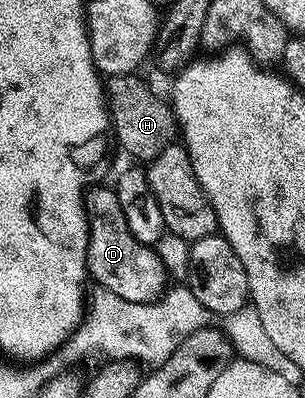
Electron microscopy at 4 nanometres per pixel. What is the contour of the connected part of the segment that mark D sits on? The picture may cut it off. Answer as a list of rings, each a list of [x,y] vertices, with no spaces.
[[[95,184],[86,191],[85,213],[87,215],[87,272],[94,281],[105,287],[109,292],[117,292],[121,300],[134,302],[158,302],[168,289],[169,272],[164,269],[158,253],[152,247],[141,244],[129,232],[129,223],[125,221],[125,212],[121,212],[121,204],[115,206],[117,196],[110,185]]]

